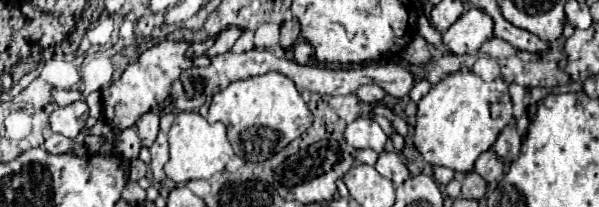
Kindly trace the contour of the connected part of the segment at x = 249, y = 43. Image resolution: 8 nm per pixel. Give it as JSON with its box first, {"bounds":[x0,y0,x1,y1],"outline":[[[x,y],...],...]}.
{"bounds":[231,30,254,53],"outline":[[[244,30],[240,38],[236,41],[231,49],[231,52],[242,53],[254,48],[253,43],[254,32],[250,30]]]}

